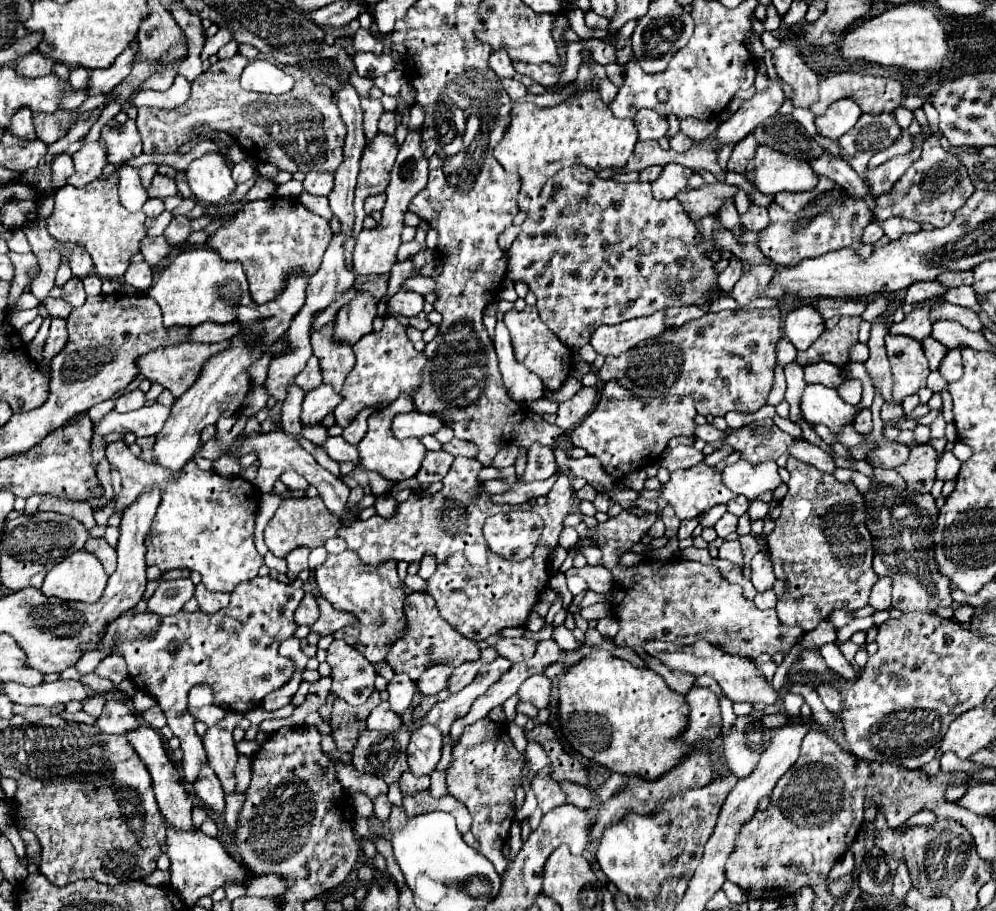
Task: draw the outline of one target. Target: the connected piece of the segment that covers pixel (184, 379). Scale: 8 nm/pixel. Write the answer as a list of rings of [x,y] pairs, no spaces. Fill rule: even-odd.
[[[227,340],[221,344],[197,344],[197,342],[185,342],[185,344],[177,344],[177,346],[169,346],[169,348],[157,348],[149,354],[143,354],[135,360],[139,374],[149,378],[151,382],[159,382],[163,384],[175,398],[179,398],[183,392],[187,392],[191,388],[191,384],[195,382],[195,378],[199,376],[199,370],[203,368],[203,362],[215,352],[221,350],[223,346],[227,346]]]

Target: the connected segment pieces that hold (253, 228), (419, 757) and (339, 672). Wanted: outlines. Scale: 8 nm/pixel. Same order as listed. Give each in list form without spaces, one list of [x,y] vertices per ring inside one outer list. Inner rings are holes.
[[[275,196],[271,200],[249,202],[235,218],[209,236],[207,246],[217,250],[221,258],[237,258],[243,264],[251,298],[255,304],[263,304],[275,298],[275,290],[283,282],[283,270],[297,268],[311,275],[317,272],[331,238],[333,232],[325,218],[309,212],[299,200]]]
[[[423,726],[411,736],[407,746],[407,762],[415,776],[423,776],[435,770],[441,758],[441,738],[443,734],[435,730],[435,726]]]
[[[333,640],[333,644],[327,650],[327,662],[333,668],[331,670],[333,686],[331,686],[327,704],[321,706],[319,710],[323,720],[329,720],[329,708],[337,694],[339,698],[345,698],[349,704],[355,704],[355,706],[363,704],[375,690],[373,682],[377,676],[373,670],[373,664],[367,658],[363,658],[359,650],[355,650],[343,640]]]

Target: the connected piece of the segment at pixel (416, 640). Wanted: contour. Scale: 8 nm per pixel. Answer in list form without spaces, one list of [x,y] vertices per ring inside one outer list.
[[[411,592],[407,596],[405,616],[407,616],[405,632],[401,638],[389,644],[389,652],[387,652],[387,662],[395,670],[395,674],[409,674],[409,678],[415,682],[433,664],[461,666],[467,660],[479,658],[479,646],[473,640],[463,638],[457,630],[453,630],[445,622],[437,612],[435,600],[429,598],[425,592]]]

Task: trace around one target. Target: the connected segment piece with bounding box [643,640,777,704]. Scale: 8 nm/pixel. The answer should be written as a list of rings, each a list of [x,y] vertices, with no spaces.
[[[647,640],[643,642],[643,650],[661,660],[669,670],[673,672],[681,672],[681,674],[689,674],[693,678],[699,678],[703,674],[711,676],[717,680],[717,684],[721,686],[723,694],[731,700],[731,702],[761,702],[761,704],[775,704],[777,700],[777,692],[773,690],[771,684],[765,682],[763,674],[755,668],[755,664],[747,658],[735,658],[727,652],[723,652],[719,646],[707,642],[707,640],[699,640],[691,646],[679,646],[673,642],[663,642],[663,640]]]

